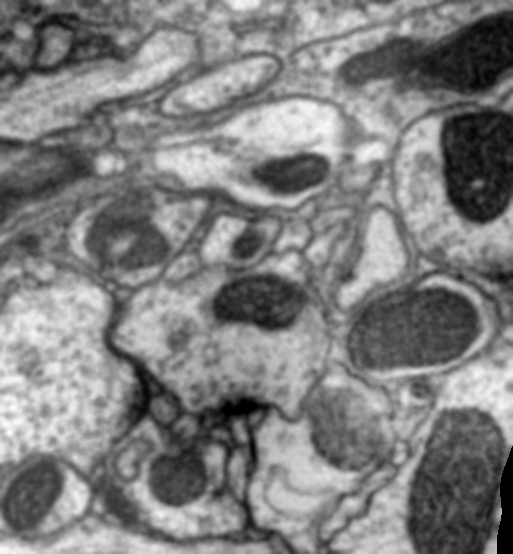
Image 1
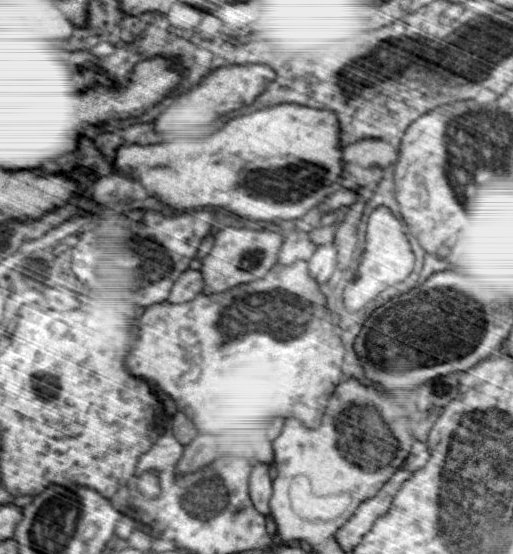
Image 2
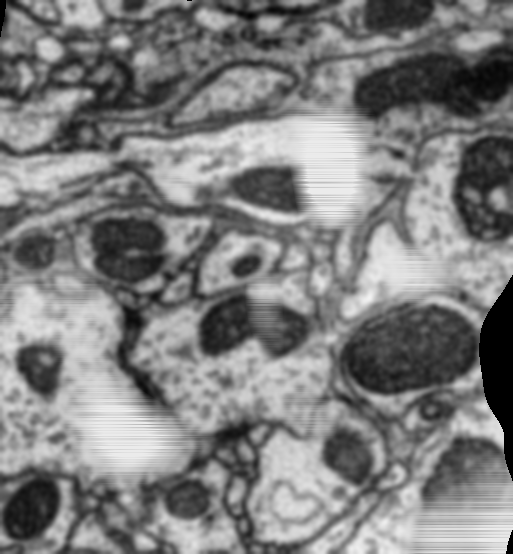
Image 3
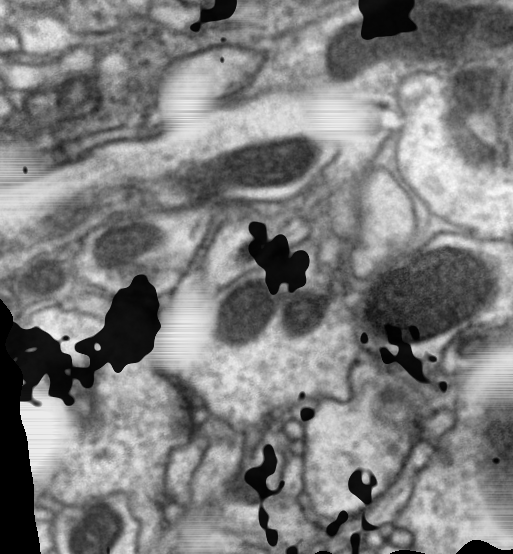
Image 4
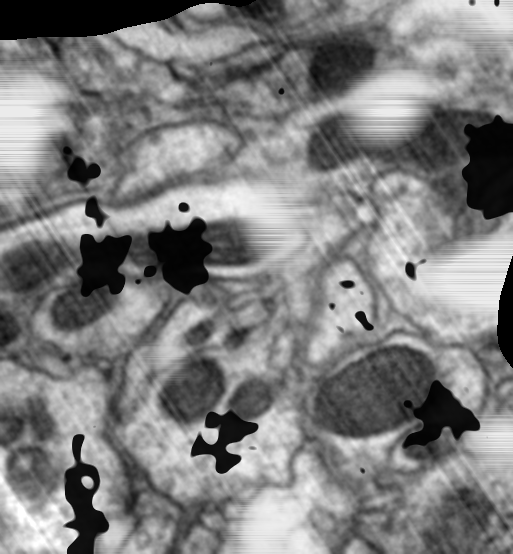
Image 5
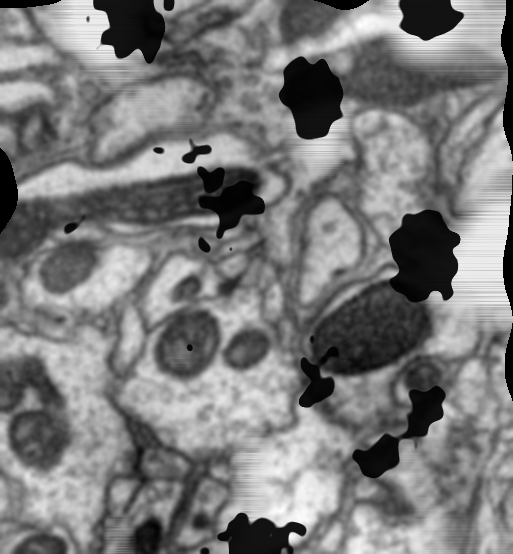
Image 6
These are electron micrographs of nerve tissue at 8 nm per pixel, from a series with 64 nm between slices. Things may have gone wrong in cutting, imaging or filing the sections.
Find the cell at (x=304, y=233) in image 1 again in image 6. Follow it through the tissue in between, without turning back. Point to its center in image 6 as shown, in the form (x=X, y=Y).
(x=230, y=268)

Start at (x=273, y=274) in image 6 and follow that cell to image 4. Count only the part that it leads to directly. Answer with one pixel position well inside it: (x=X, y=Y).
(x=322, y=226)

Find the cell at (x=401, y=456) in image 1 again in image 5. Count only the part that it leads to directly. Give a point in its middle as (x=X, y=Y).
(x=363, y=518)

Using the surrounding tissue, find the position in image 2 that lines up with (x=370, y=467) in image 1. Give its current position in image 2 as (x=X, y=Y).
(x=392, y=469)

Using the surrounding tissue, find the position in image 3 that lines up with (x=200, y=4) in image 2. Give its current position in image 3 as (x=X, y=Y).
(x=230, y=2)

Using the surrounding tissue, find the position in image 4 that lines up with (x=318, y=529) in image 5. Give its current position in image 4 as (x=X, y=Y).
(x=382, y=439)

